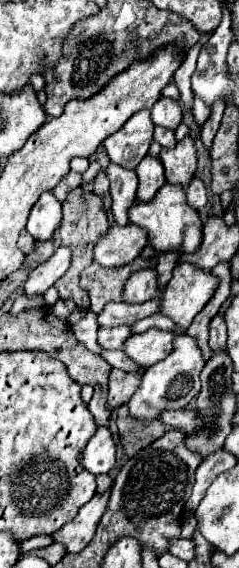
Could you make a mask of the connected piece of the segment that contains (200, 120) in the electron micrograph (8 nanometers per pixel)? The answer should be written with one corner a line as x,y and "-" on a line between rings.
194,98
194,110
192,110
192,114
194,114
196,124
198,124
198,126
204,126
206,118
210,118
210,108
208,108
202,100

